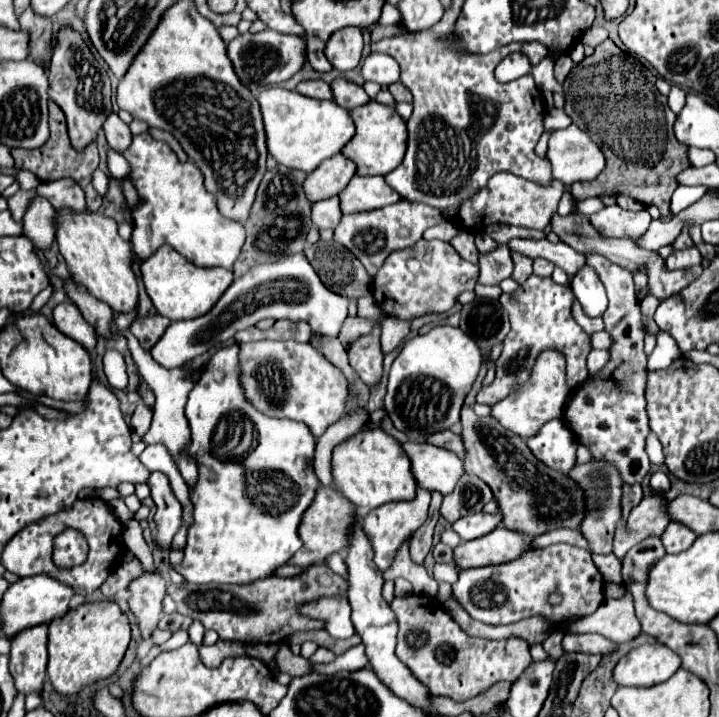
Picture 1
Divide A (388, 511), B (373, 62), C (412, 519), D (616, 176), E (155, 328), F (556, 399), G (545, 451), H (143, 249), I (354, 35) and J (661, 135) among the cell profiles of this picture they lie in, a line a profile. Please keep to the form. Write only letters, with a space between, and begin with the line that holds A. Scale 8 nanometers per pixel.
A C
B
D J
E
F
G
H
I

